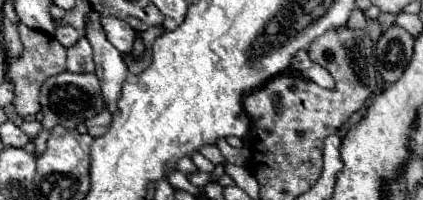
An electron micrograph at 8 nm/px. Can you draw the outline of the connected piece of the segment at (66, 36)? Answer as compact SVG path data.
M64 25L64 27L58 27L58 29L56 29L54 37L58 39L60 45L64 45L64 47L72 47L72 45L80 39L80 33L78 33L74 27Z

